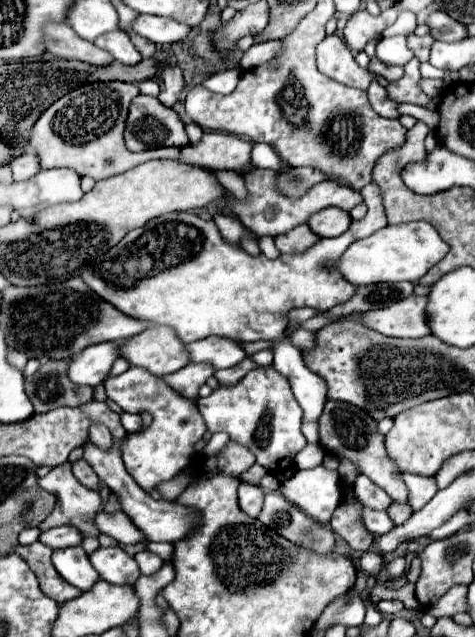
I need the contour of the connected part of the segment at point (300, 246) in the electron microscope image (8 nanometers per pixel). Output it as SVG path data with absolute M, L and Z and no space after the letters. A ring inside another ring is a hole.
M299 225L299 227L275 237L275 245L280 253L303 253L317 241L319 241L319 237L307 225Z

